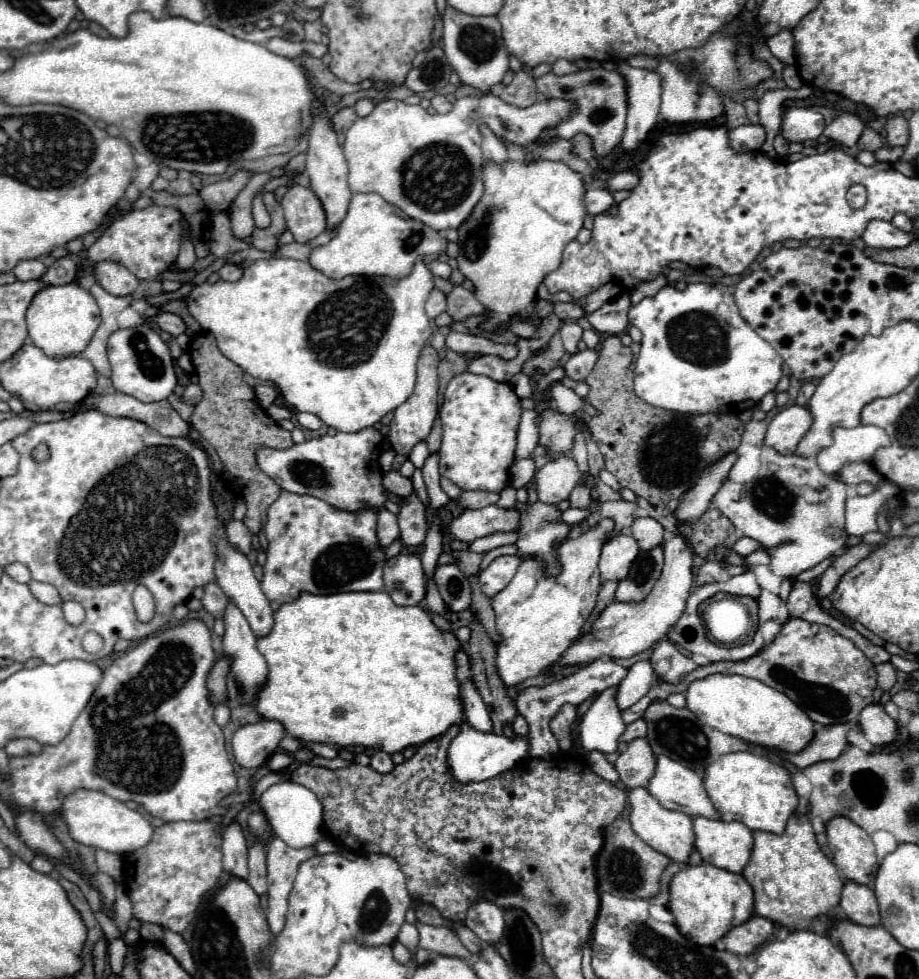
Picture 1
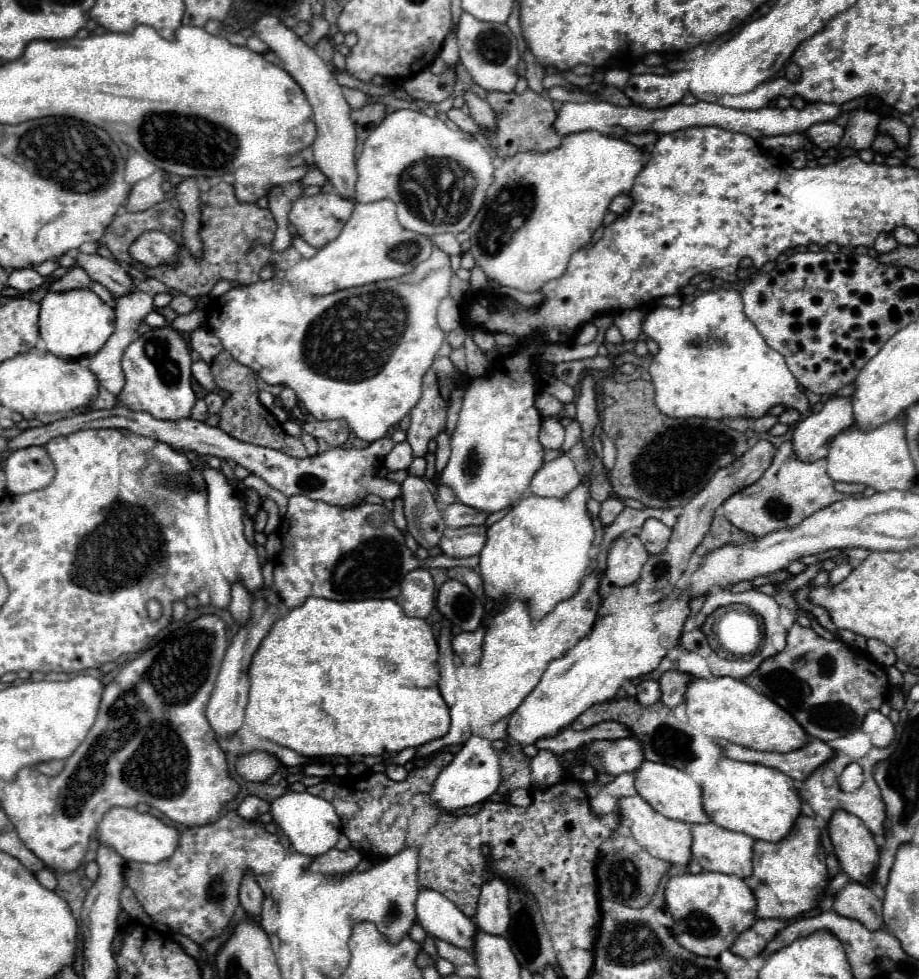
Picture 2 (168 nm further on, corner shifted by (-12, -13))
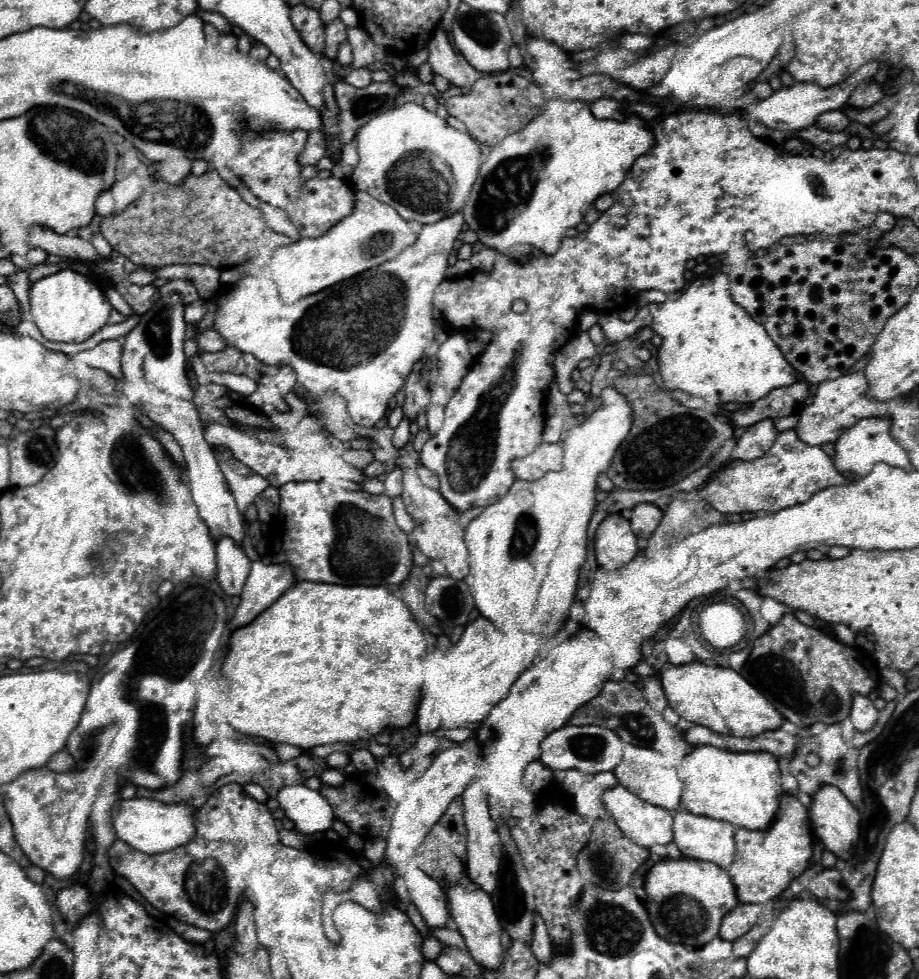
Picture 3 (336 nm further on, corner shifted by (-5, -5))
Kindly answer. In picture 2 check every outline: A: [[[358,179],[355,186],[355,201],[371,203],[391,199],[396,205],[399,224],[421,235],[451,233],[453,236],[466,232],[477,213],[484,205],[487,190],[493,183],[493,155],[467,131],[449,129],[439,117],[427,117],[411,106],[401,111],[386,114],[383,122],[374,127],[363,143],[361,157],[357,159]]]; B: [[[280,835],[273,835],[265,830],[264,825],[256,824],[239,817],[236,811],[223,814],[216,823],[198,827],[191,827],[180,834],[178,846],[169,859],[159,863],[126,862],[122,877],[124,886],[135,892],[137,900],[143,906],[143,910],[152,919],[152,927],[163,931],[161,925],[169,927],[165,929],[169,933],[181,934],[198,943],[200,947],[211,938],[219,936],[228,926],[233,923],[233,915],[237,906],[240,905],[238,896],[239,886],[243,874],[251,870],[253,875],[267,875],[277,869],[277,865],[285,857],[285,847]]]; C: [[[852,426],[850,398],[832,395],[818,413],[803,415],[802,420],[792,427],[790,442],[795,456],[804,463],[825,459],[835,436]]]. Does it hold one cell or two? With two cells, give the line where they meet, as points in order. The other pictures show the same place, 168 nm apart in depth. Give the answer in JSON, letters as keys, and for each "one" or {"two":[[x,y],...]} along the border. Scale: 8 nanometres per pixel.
{"A":"one","B":"one","C":"one"}

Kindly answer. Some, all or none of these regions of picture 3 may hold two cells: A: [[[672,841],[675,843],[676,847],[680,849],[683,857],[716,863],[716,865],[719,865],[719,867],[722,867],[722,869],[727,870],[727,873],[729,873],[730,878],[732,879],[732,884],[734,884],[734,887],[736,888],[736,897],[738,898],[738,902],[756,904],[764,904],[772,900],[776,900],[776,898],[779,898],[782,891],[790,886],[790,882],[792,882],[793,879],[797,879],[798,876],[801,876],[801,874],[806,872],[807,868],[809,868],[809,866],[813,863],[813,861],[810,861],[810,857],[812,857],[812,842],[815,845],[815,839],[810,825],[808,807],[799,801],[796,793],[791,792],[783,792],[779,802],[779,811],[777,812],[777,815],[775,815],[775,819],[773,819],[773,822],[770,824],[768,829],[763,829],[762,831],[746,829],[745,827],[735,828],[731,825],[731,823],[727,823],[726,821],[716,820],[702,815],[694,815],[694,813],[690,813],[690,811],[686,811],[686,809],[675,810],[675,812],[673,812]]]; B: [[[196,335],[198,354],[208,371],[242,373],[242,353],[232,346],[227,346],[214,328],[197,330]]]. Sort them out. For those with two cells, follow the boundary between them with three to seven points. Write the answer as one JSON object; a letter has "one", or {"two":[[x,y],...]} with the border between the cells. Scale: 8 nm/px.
{"A":{"two":[[735,828],[733,832],[733,840],[735,842],[733,861],[726,869]]},"B":{"two":[[226,346],[217,351],[198,353]]}}

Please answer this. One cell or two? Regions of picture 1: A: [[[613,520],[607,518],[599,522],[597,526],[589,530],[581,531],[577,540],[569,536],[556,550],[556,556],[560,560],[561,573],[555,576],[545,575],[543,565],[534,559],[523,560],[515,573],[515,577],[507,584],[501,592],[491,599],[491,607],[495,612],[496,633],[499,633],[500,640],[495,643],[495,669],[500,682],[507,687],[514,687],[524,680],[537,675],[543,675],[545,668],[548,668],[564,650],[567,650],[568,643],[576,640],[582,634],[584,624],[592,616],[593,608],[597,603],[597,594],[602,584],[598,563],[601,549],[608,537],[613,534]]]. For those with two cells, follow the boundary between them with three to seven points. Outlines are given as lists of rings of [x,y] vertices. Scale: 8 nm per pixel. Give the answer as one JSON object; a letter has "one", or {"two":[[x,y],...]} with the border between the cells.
{"A":"one"}

